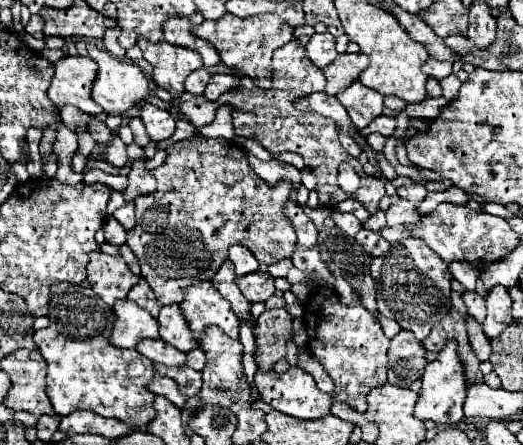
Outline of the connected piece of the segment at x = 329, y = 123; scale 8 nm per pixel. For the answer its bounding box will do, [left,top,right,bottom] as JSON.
[179,40,385,214]

